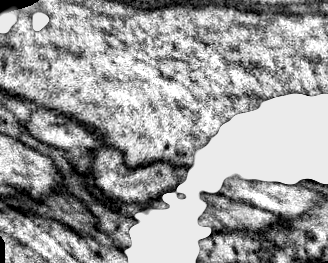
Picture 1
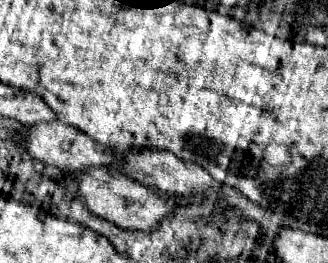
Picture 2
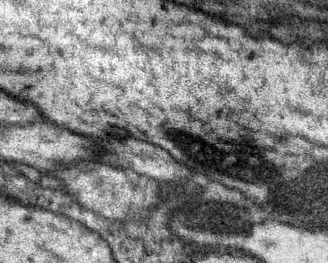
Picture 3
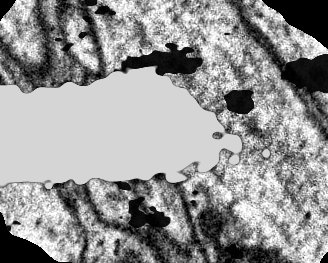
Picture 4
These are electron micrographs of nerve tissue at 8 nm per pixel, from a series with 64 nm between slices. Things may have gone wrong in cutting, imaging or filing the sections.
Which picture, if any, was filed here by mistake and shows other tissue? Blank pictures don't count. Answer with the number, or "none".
none

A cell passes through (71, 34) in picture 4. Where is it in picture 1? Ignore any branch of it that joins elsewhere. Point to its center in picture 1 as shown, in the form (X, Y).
(46, 126)

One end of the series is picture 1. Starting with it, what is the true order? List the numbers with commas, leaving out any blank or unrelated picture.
1, 4, 2, 3

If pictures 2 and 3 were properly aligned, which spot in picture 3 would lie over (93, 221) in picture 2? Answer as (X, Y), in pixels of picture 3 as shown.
(92, 219)

